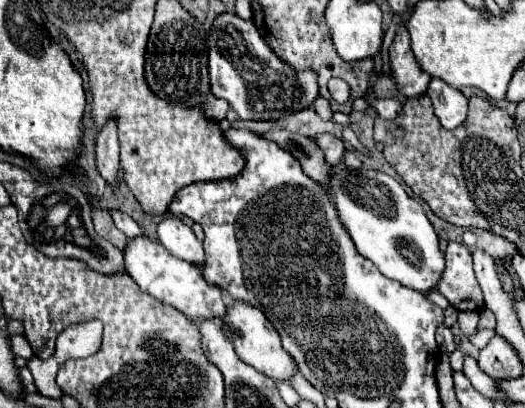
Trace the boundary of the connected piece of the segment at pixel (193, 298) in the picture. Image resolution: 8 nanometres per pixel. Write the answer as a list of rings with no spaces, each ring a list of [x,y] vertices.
[[[145,235],[133,237],[127,241],[123,249],[123,257],[125,257],[125,271],[129,273],[129,277],[141,287],[141,291],[149,293],[157,301],[179,309],[189,319],[207,319],[207,317],[225,315],[227,305],[223,301],[223,293],[217,287],[211,287],[201,277],[199,267],[175,259],[159,241],[151,241]]]

